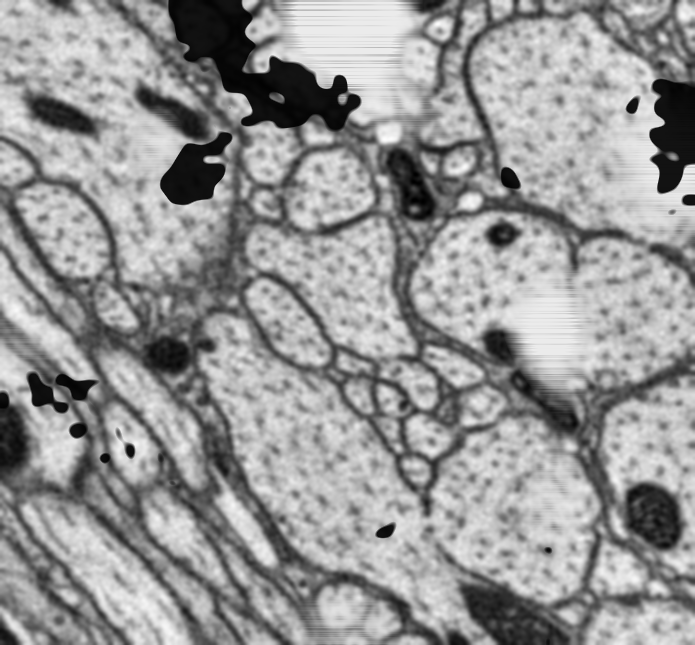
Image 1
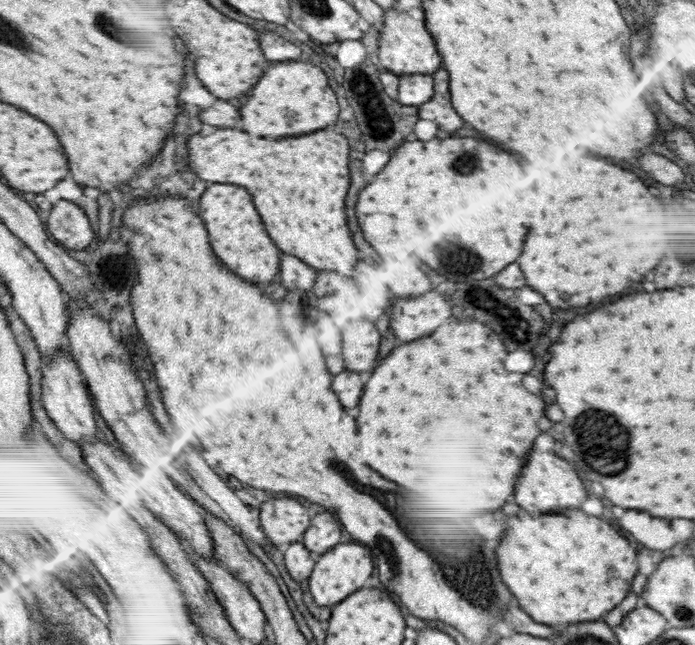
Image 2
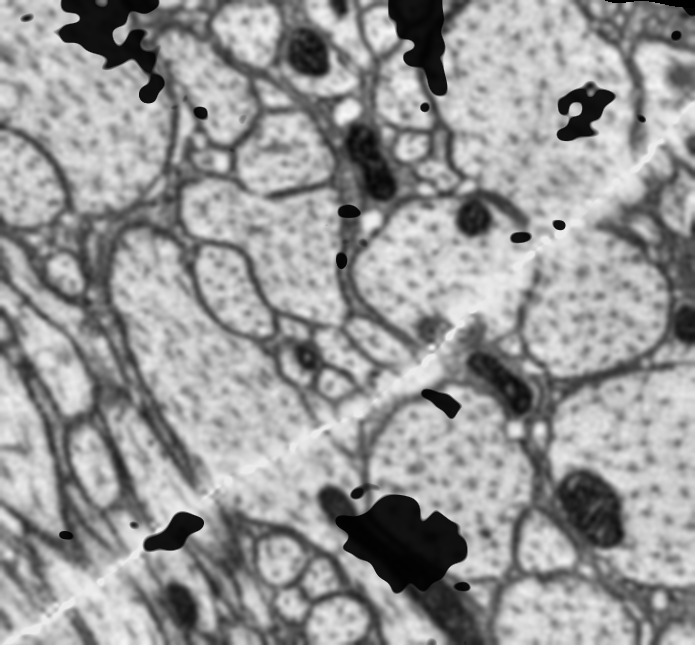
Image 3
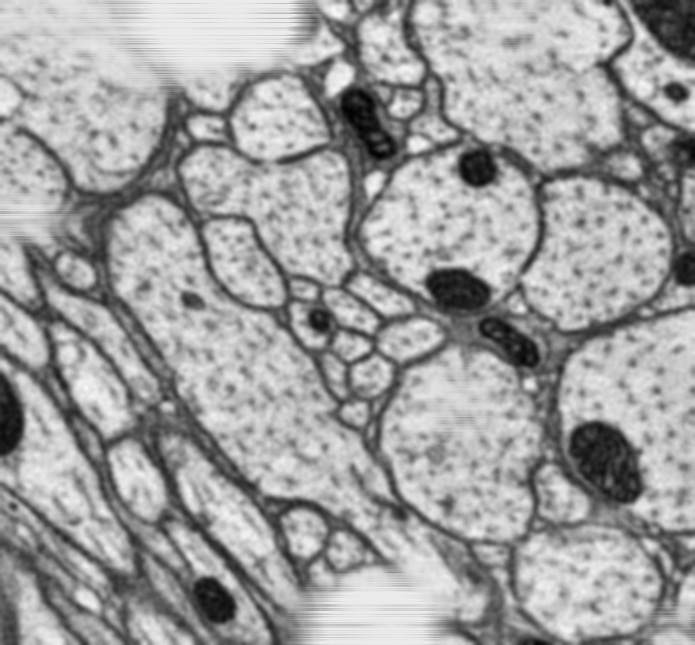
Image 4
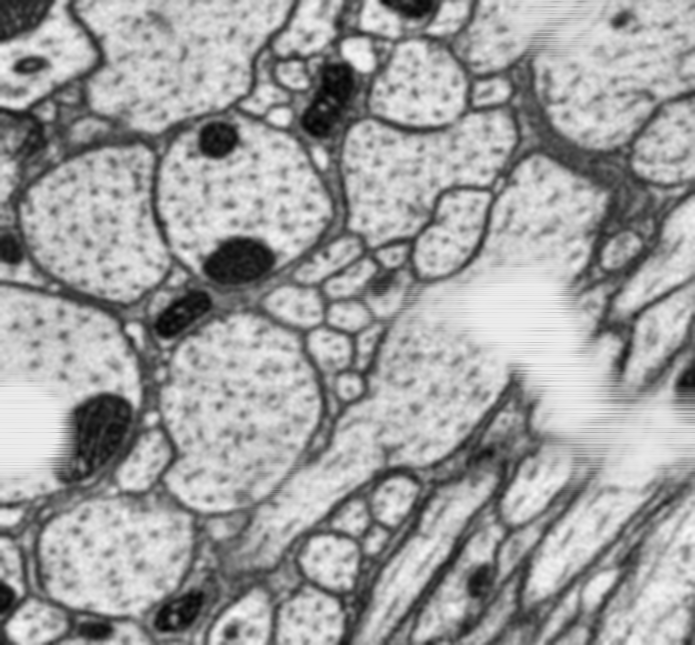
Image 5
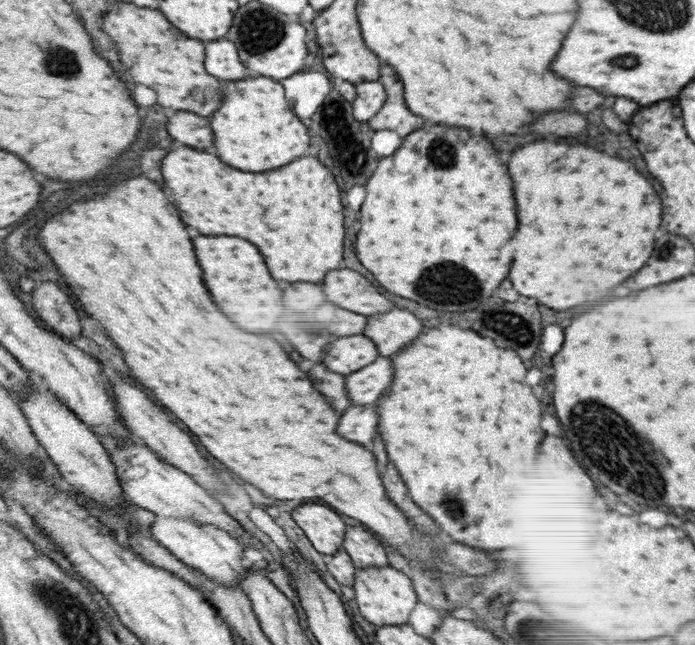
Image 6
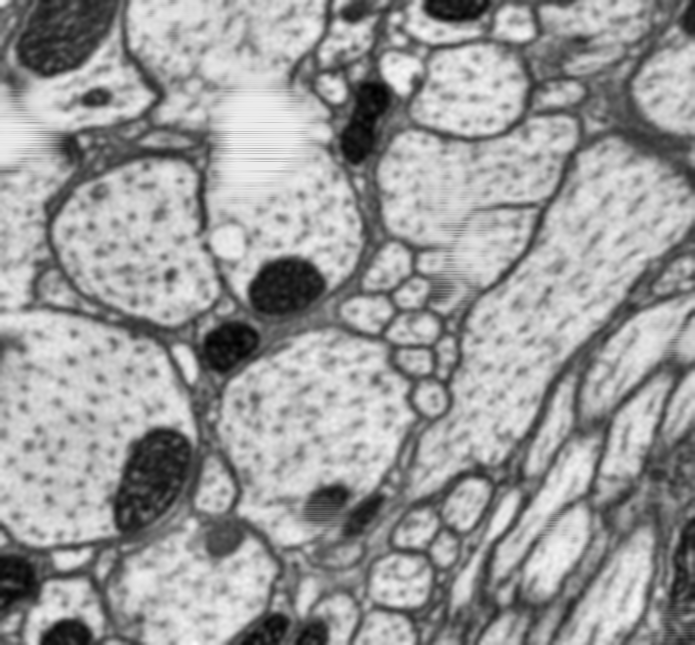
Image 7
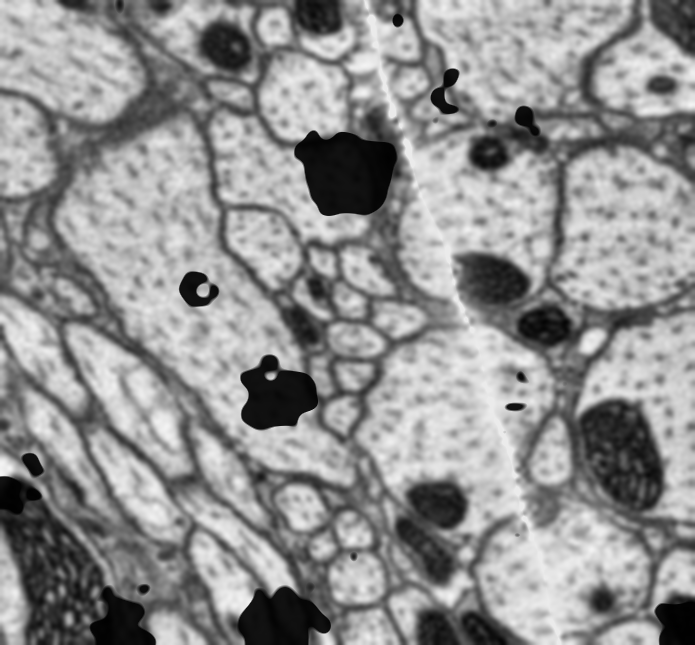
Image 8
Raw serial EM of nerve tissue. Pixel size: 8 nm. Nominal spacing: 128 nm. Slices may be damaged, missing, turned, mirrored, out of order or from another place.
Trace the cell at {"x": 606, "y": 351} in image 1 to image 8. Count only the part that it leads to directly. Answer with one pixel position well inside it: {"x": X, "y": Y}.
{"x": 640, "y": 235}

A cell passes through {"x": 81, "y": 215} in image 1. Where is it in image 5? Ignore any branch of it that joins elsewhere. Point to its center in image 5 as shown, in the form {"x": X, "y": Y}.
{"x": 686, "y": 138}

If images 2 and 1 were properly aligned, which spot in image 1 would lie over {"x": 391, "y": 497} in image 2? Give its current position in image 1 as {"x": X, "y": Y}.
{"x": 455, "y": 580}

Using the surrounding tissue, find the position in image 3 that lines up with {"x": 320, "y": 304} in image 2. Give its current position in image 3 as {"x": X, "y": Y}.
{"x": 328, "y": 362}

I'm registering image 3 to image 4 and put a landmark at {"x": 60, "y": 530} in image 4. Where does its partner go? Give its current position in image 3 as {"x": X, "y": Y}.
{"x": 21, "y": 536}

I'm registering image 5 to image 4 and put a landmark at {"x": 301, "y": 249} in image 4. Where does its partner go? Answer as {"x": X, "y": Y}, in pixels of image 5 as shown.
{"x": 388, "y": 224}

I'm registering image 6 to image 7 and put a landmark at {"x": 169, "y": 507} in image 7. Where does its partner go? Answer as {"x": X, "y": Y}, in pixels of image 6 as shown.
{"x": 605, "y": 479}

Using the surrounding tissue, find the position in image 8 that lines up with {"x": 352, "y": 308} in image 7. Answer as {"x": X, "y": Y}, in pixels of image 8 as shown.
{"x": 429, "y": 322}

